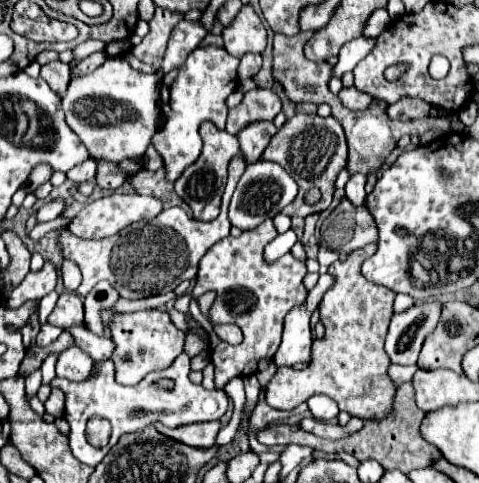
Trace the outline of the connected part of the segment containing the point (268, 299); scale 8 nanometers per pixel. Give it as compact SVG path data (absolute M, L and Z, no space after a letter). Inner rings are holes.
M265 220L253 230L245 230L239 238L227 236L213 244L207 254L199 262L197 284L193 288L193 302L189 306L191 316L205 328L209 334L209 354L211 362L215 364L215 388L225 390L227 382L233 378L251 376L257 370L257 362L261 358L273 358L281 334L283 334L283 320L287 312L295 306L305 304L307 290L303 286L303 276L307 274L305 262L293 258L293 254L285 254L275 264L267 264L263 260L263 248L277 236L273 220ZM215 290L217 298L211 306L211 320L207 320L197 304L197 298L207 292ZM211 322L215 324L237 324L243 330L243 342L239 346L231 346L217 338Z

